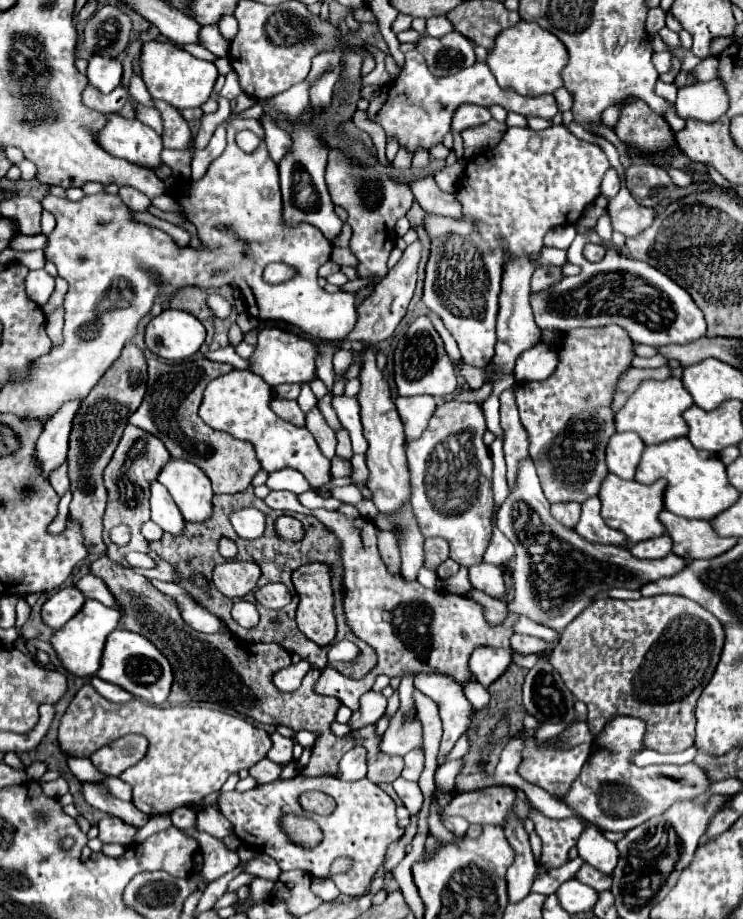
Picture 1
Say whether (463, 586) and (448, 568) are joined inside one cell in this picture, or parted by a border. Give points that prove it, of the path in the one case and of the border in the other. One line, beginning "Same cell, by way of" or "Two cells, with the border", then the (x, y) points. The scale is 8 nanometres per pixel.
Two cells, with the border (442, 582), (456, 575), (456, 573), (458, 573), (458, 571), (460, 570), (460, 567)

